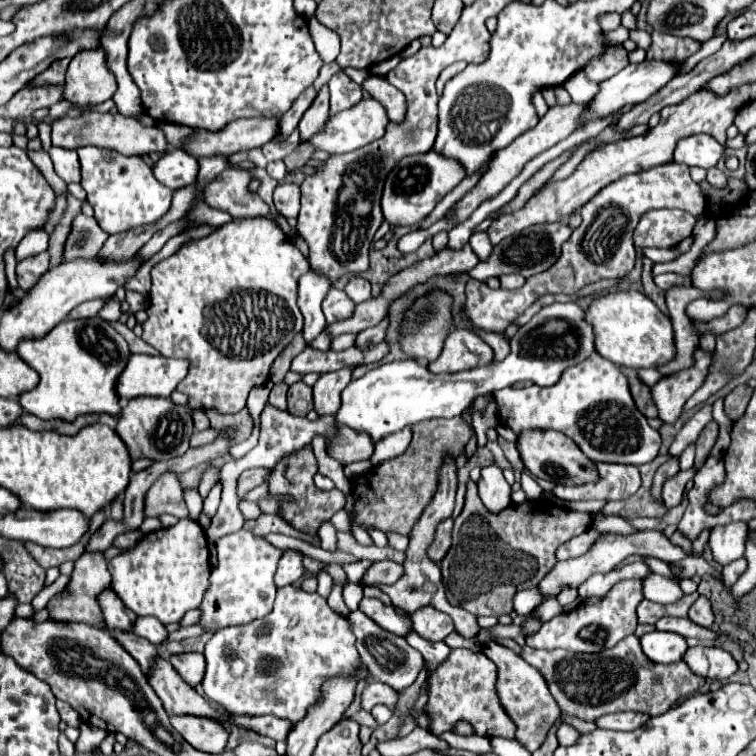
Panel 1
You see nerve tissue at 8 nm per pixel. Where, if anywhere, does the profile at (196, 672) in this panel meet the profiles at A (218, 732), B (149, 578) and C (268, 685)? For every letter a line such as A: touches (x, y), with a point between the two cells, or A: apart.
A: apart
B: apart
C: touches (205, 667)

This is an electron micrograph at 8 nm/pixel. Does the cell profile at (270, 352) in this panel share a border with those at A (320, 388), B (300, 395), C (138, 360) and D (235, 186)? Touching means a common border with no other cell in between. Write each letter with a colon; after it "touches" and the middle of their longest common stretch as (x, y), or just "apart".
A: apart
B: apart
C: touches (180, 358)
D: touches (252, 217)

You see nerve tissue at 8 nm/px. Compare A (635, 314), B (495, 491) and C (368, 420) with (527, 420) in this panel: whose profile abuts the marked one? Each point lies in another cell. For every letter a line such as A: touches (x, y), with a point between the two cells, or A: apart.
A: touches (607, 359)
B: apart
C: touches (560, 377)

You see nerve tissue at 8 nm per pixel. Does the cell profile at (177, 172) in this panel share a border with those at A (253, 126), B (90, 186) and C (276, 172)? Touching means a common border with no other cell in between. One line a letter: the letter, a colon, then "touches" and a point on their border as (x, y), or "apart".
A: touches (190, 153)
B: touches (159, 180)
C: apart

